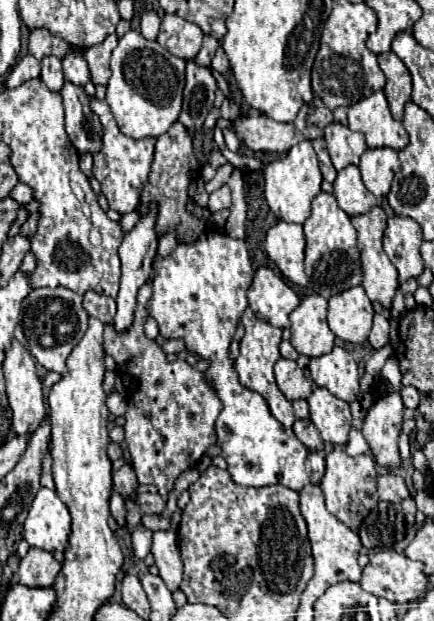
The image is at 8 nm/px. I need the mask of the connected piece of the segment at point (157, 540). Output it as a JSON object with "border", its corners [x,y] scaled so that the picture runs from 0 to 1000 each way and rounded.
{"border":[[[396,852],[355,855],[350,894],[359,900],[359,913],[369,919],[369,929],[382,939],[382,945],[392,952],[406,952],[419,936],[419,900],[415,900],[415,887],[410,887],[406,858]]]}

